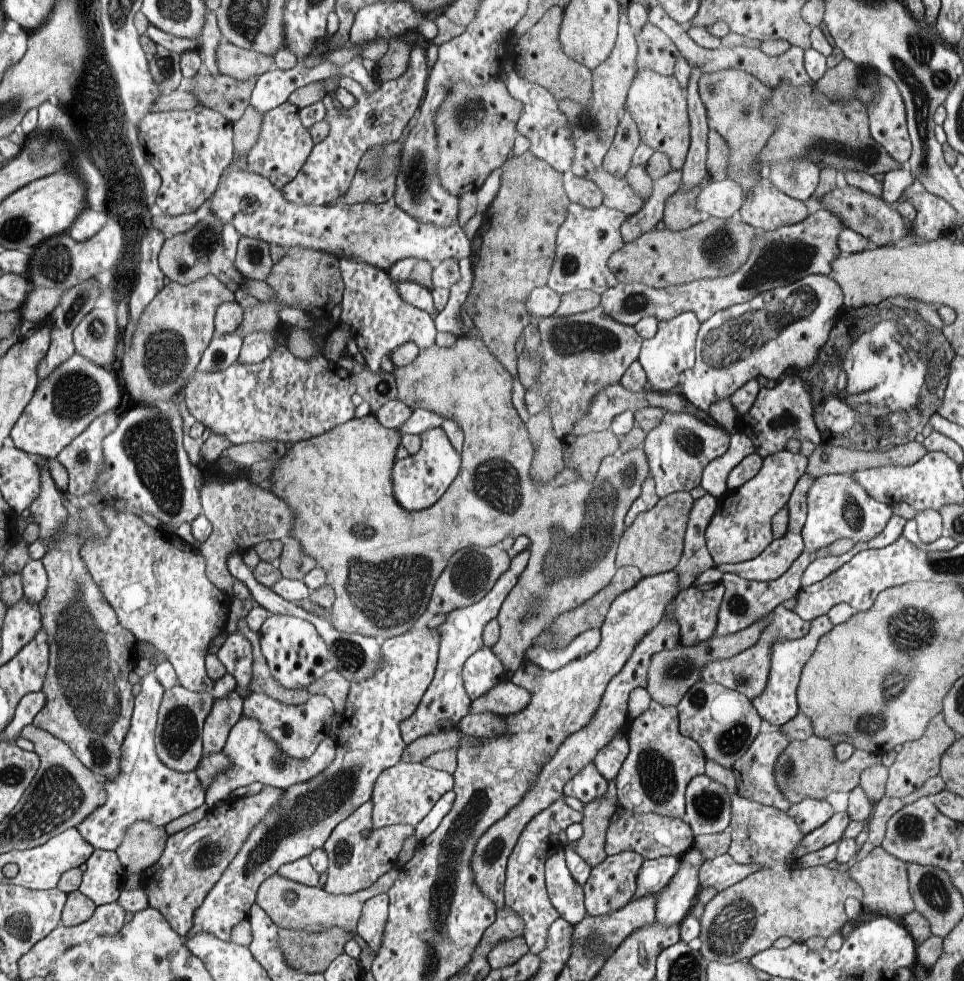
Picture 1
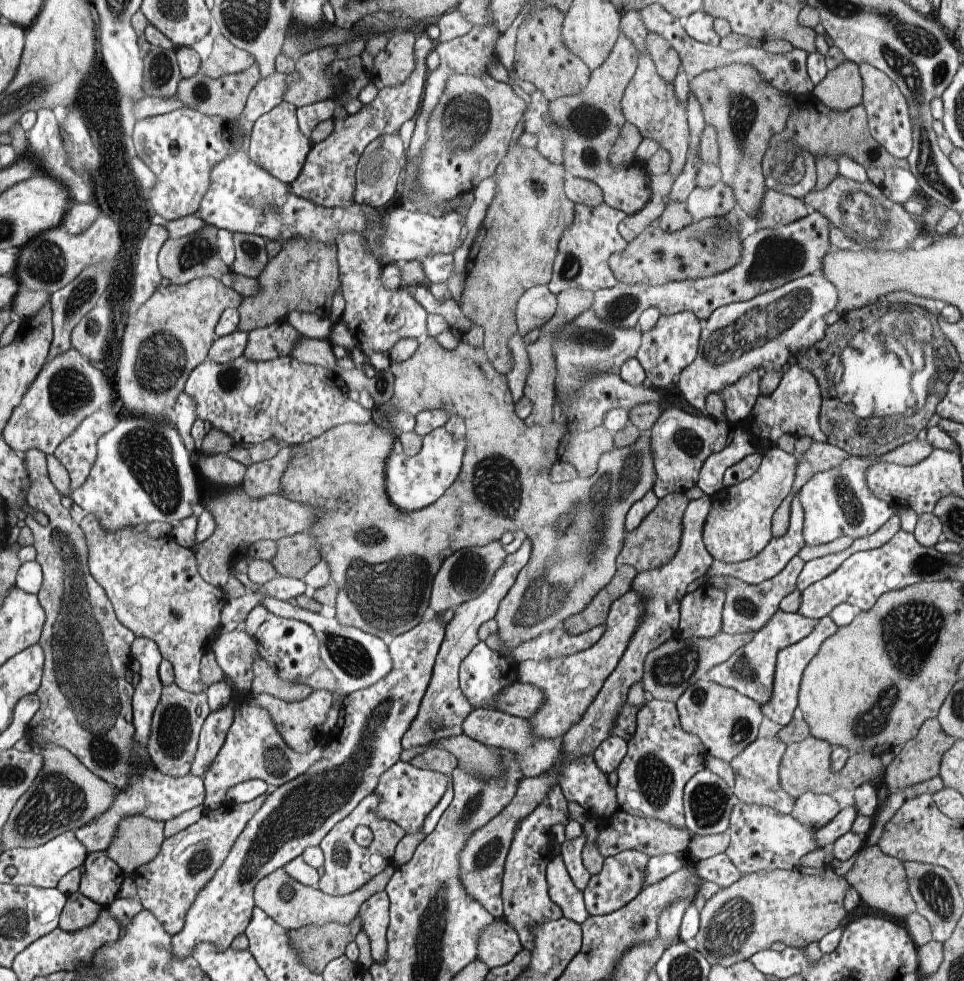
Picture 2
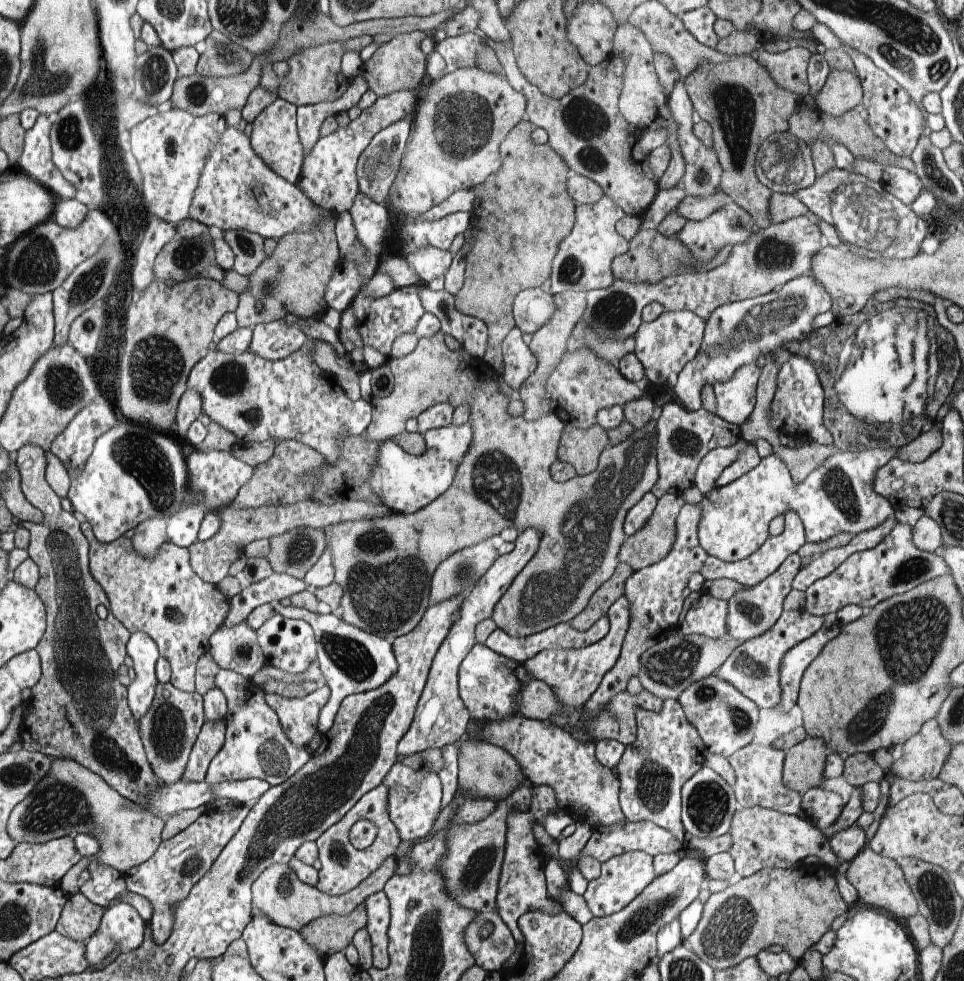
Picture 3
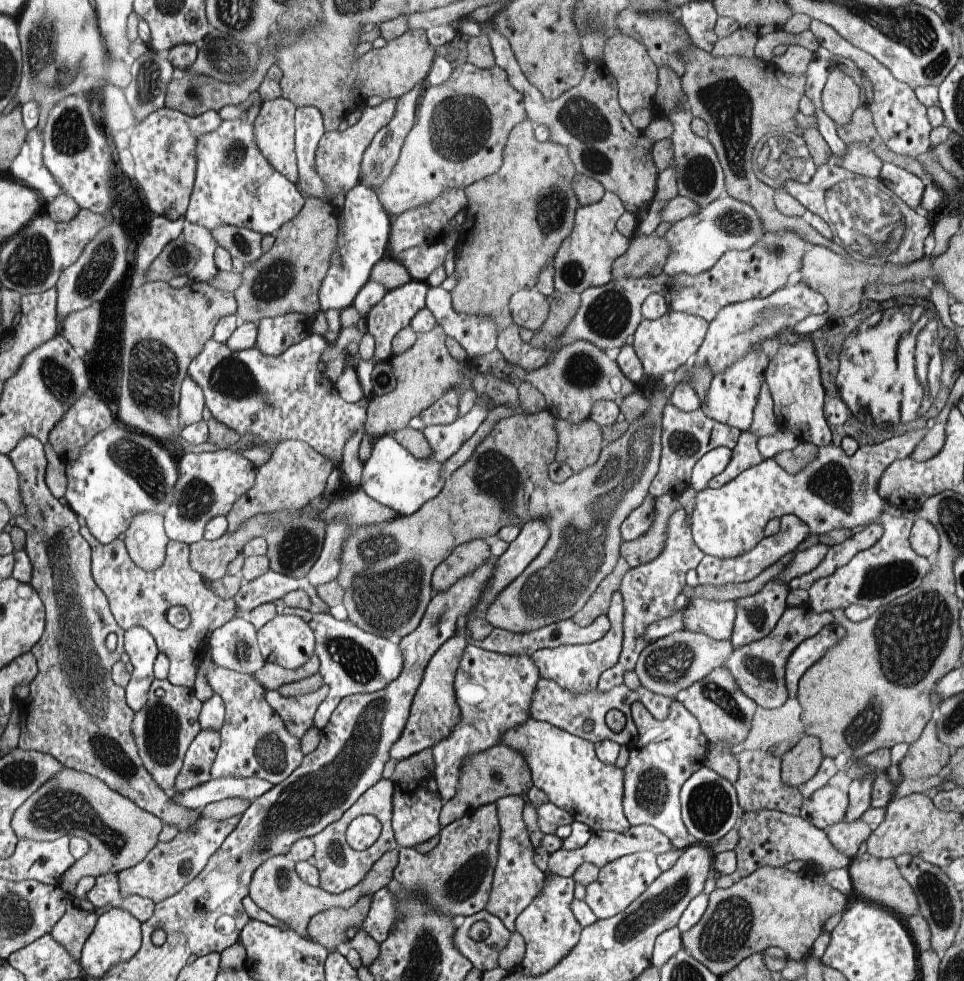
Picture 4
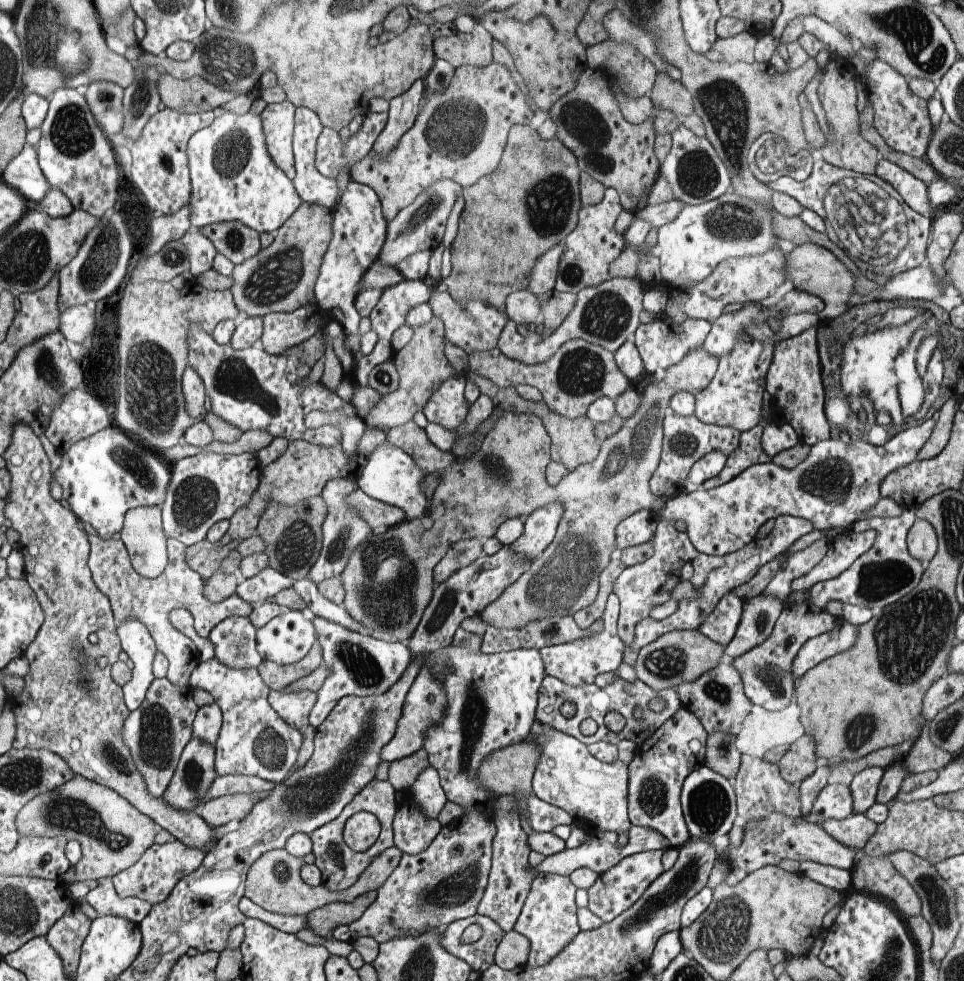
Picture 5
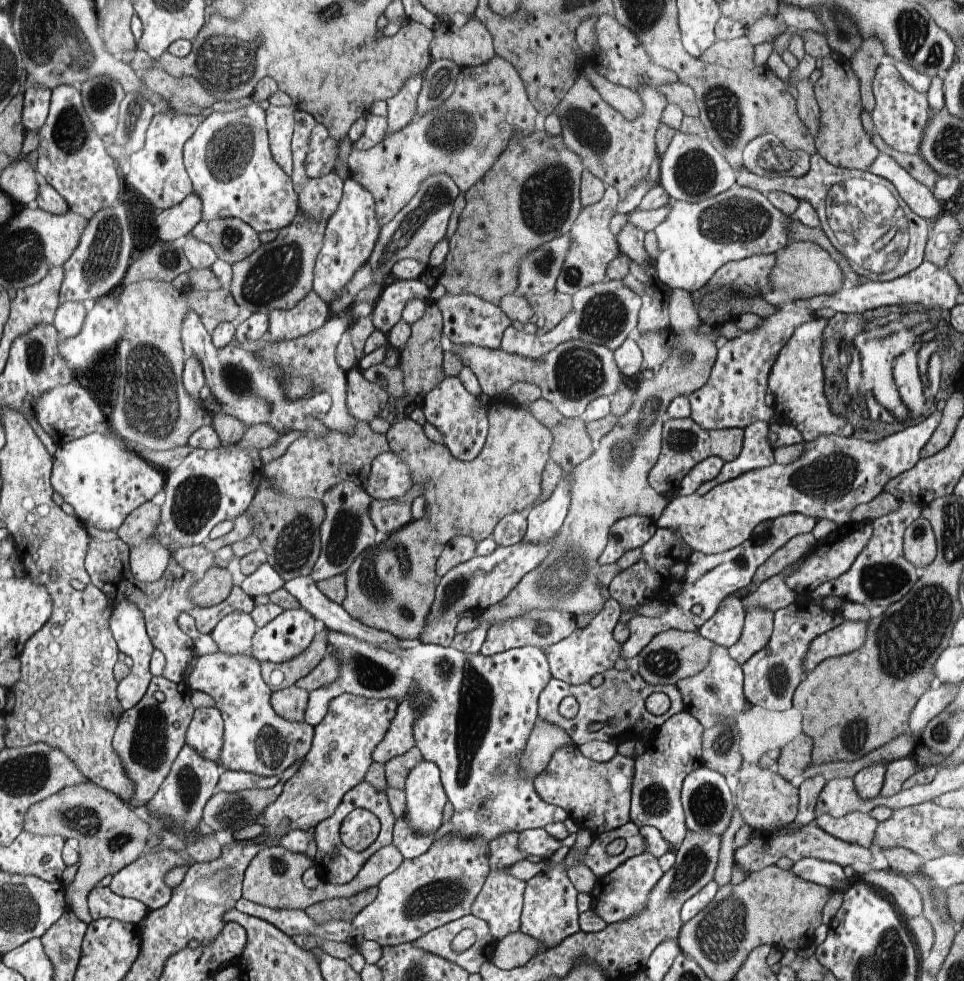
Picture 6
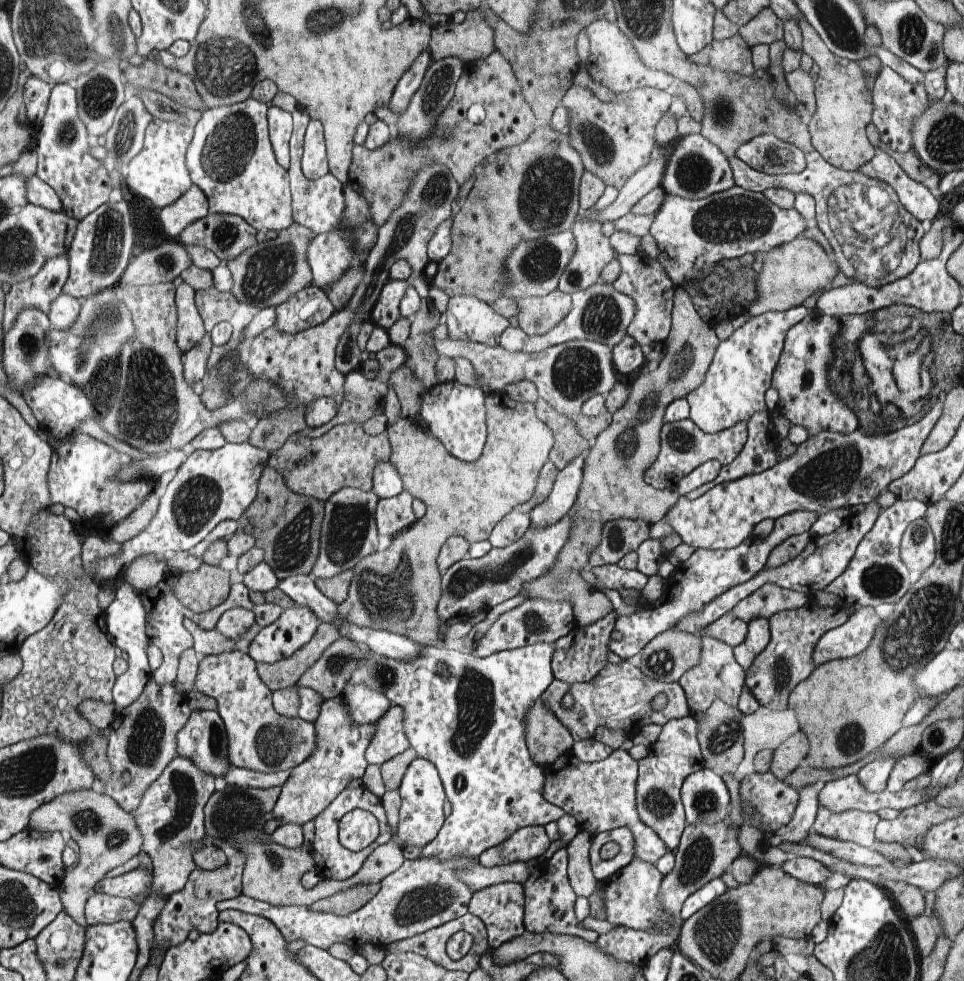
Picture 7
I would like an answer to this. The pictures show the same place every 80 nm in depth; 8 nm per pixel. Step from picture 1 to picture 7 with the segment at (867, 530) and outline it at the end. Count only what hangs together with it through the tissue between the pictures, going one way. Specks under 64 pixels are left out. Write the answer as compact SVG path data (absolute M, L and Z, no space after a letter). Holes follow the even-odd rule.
M937 401L932 410L919 422L877 436L864 436L858 429L847 435L834 431L819 432L799 444L797 452L792 457L778 462L776 466L764 472L716 485L695 499L679 495L677 503L665 514L665 521L680 535L682 542L692 548L724 550L736 548L742 541L752 536L754 527L764 519L776 520L794 511L810 511L820 516L826 514L826 511L840 510L860 503L868 505L884 492L894 479L912 470L922 455L921 448L924 441L929 437L942 413L943 404Z

